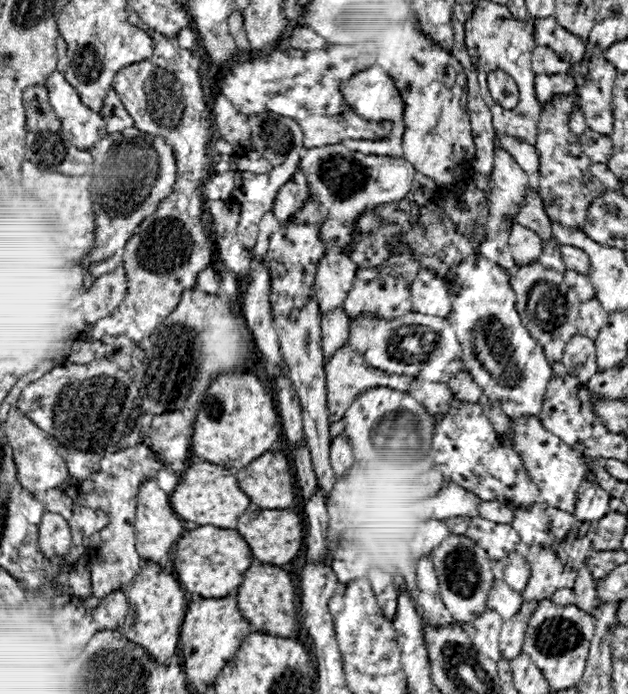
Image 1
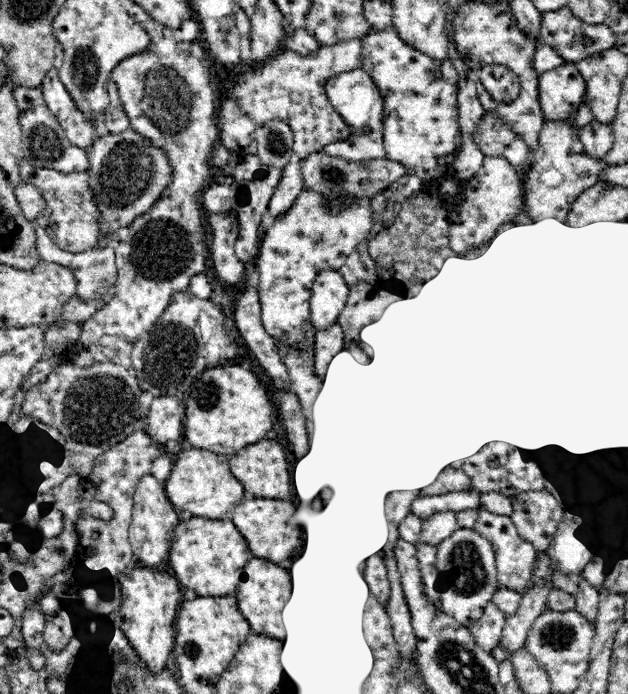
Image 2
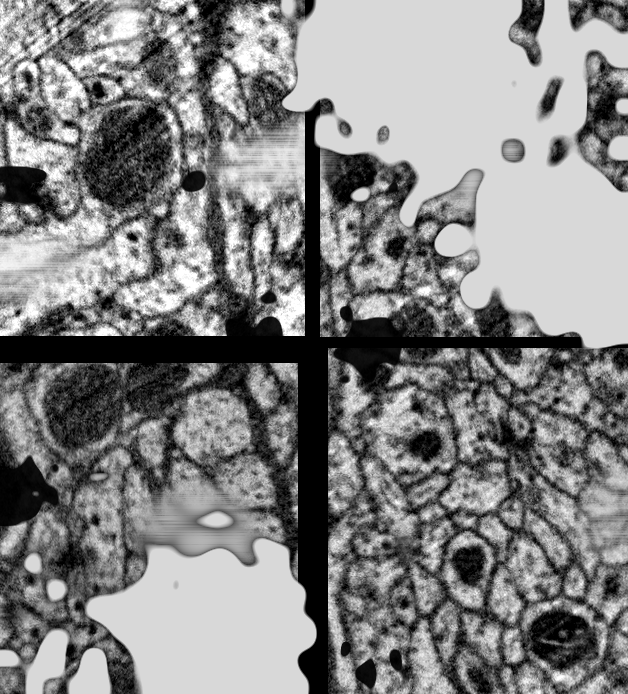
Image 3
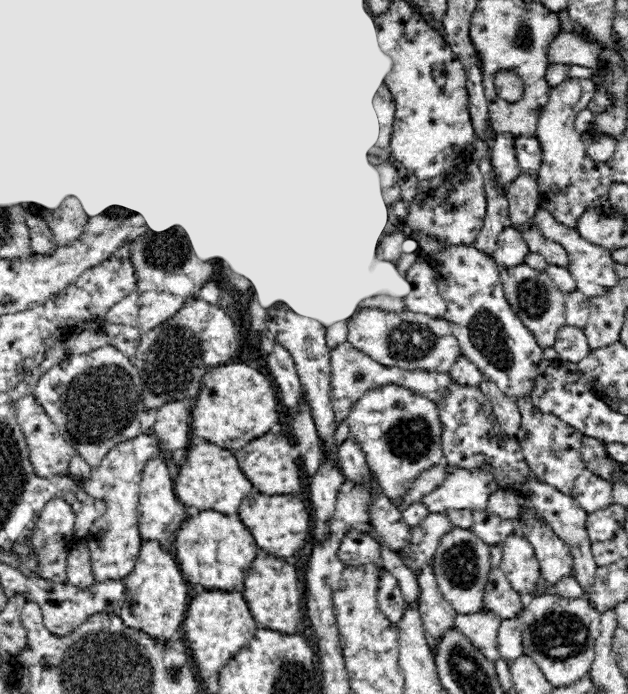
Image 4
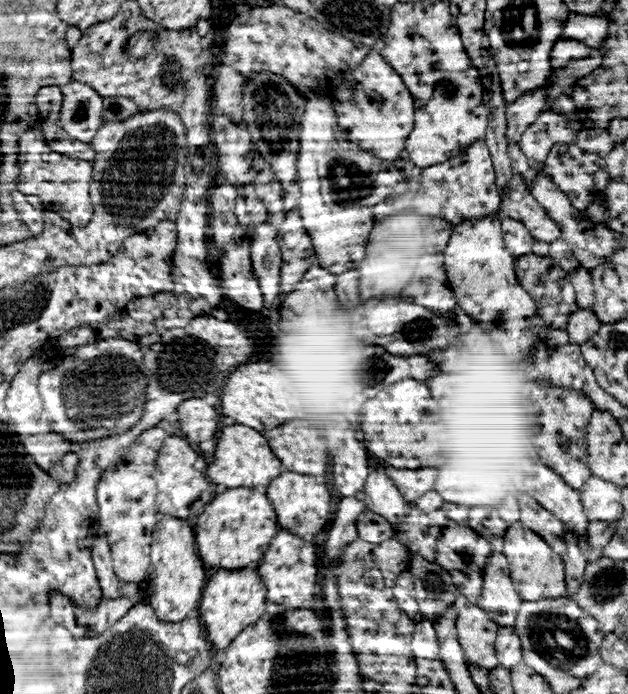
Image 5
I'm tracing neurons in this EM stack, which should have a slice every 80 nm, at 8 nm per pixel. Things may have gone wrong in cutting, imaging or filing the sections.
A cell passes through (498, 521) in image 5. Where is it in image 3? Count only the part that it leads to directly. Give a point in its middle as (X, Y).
(490, 527)

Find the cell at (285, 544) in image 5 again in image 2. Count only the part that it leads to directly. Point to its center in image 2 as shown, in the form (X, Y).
(266, 595)

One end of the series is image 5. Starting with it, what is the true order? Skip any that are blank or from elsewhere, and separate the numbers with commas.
5, 3, 4, 1, 2

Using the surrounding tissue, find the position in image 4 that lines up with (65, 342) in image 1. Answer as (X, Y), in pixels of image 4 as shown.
(69, 335)

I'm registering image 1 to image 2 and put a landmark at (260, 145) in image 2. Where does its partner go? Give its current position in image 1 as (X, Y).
(257, 142)

